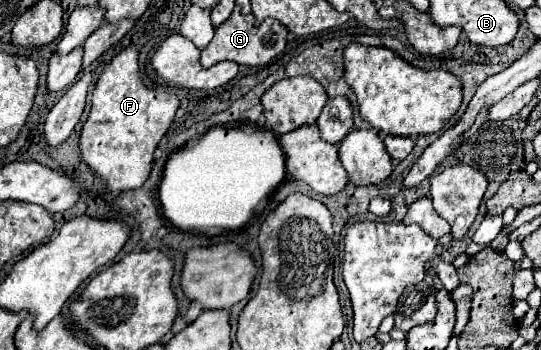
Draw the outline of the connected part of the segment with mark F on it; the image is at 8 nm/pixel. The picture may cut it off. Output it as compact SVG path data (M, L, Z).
M127 46L105 66L91 98L91 112L81 130L83 160L107 182L111 192L133 190L145 184L153 168L153 152L167 134L179 108L175 94L157 92L143 84L137 48Z

